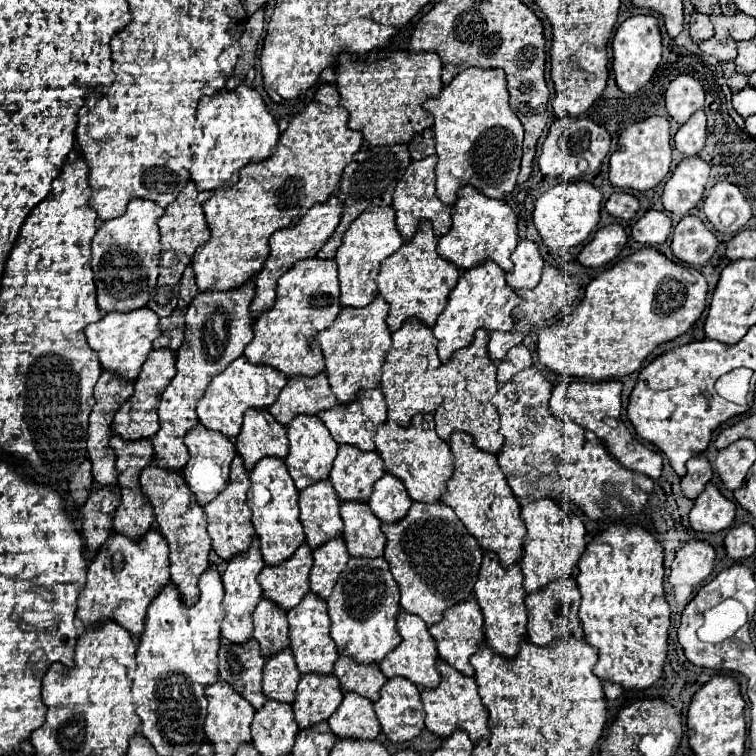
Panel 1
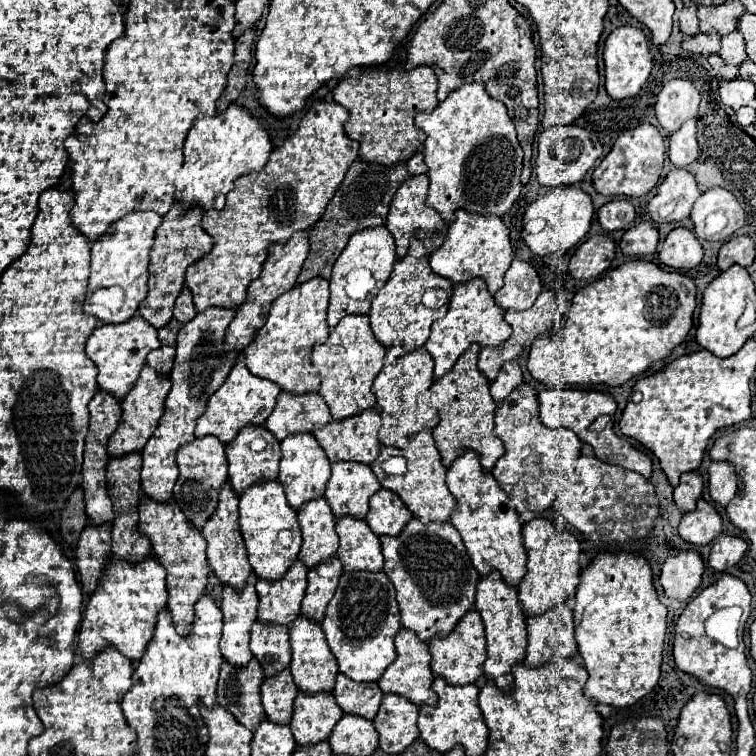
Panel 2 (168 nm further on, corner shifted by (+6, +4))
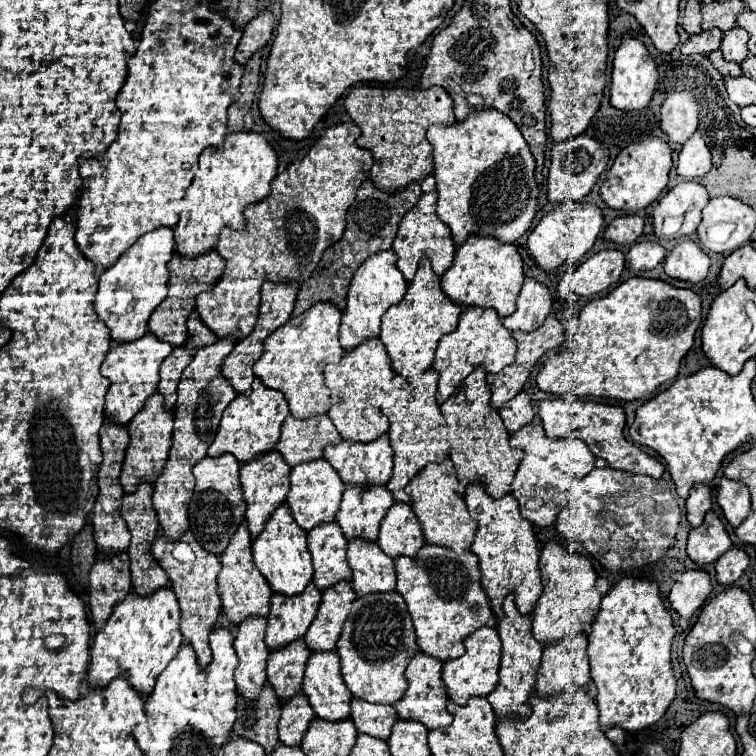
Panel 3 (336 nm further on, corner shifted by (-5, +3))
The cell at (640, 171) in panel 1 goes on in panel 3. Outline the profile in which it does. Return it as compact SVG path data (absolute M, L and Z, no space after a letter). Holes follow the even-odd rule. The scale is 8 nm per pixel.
M649 136L641 142L633 142L619 152L613 166L609 168L601 184L601 198L607 206L617 208L617 210L629 210L629 212L643 210L651 202L655 202L659 194L665 190L671 166L673 166L671 148L663 138Z

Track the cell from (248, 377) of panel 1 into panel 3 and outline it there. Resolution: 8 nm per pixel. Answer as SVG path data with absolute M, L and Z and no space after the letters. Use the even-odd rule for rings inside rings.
M255 378L251 394L237 394L235 400L229 402L229 406L225 408L217 436L207 450L207 456L219 456L223 452L229 452L239 462L247 462L257 454L269 452L271 448L275 448L281 424L287 416L289 416L289 406L285 396L279 390L267 388L259 378Z

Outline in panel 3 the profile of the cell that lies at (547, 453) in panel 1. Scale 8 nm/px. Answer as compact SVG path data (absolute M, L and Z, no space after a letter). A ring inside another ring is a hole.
M529 422L521 426L515 434L511 434L511 446L525 452L511 484L513 496L521 506L521 516L537 526L553 524L555 516L565 506L561 492L565 492L573 482L587 476L589 470L595 468L595 456L583 440L547 438L541 422Z

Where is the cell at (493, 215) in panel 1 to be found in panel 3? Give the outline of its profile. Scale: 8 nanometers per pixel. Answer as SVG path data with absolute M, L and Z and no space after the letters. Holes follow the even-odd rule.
M471 234L455 252L453 264L441 276L441 286L461 306L495 308L499 316L515 312L515 298L523 284L523 260L515 244L503 244L493 236Z

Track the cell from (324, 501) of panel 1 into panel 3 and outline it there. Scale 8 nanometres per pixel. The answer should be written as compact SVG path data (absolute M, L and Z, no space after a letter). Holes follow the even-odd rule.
M325 522L309 530L309 552L313 556L313 582L325 590L339 578L351 578L347 564L347 540L337 522Z

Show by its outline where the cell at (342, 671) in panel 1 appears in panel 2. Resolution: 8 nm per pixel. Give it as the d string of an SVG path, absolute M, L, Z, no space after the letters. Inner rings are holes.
M342 673L336 679L332 695L344 713L356 713L360 717L368 717L370 721L376 717L376 709L382 701L378 683L356 683Z

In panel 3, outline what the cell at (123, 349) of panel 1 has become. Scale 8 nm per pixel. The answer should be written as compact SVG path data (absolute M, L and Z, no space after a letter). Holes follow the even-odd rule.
M147 332L141 338L125 344L113 344L107 352L107 358L101 364L101 374L111 380L105 400L105 414L119 424L127 424L137 410L143 408L145 400L157 390L159 384L159 366L173 352L173 346L159 340L155 334Z

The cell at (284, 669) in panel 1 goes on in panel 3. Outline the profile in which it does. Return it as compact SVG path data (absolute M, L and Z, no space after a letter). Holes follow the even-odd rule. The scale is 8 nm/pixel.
M303 692L295 694L281 702L281 720L279 720L279 740L289 746L299 746L301 738L315 718L311 704Z

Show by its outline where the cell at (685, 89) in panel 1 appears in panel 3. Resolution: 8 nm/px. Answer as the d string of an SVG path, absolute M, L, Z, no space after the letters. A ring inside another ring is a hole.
M671 92L661 106L661 130L671 142L687 142L699 126L699 102L691 92Z

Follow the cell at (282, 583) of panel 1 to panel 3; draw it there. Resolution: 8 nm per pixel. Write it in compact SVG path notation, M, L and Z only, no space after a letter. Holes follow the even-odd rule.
M309 582L307 588L295 596L273 592L269 624L265 634L267 646L279 648L285 646L287 642L293 642L295 638L301 638L307 632L311 618L315 618L319 598L321 592L313 582Z

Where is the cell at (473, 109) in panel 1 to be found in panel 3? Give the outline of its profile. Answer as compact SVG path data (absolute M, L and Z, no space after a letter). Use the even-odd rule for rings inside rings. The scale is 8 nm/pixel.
M495 108L473 110L465 120L453 124L433 124L427 130L427 140L433 144L433 176L437 180L437 216L451 228L453 242L459 246L469 234L495 236L501 242L517 242L529 230L537 208L539 188L533 178L535 158L517 128L517 124Z

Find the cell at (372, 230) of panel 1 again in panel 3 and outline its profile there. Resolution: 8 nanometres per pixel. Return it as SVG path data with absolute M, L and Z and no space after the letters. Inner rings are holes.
M383 250L379 254L371 254L353 274L349 292L347 292L347 306L343 310L343 320L339 326L339 338L341 346L345 350L355 348L359 342L379 336L379 324L381 316L387 312L389 306L395 302L403 300L407 282L401 274L401 270L395 266L397 264L397 254L393 250Z

